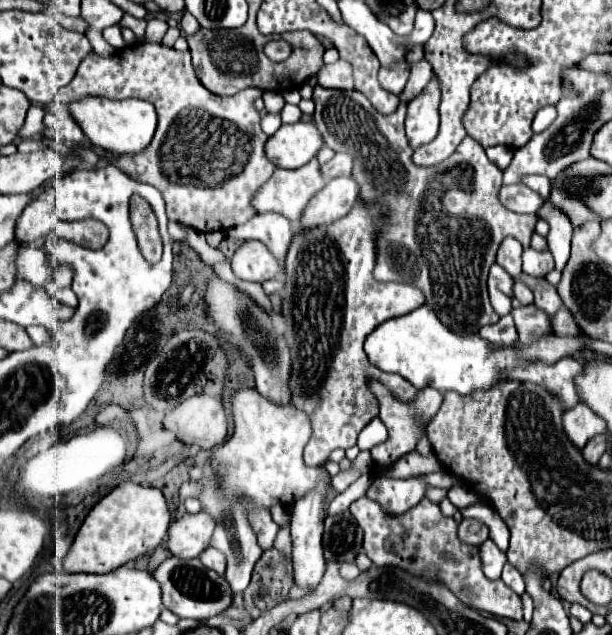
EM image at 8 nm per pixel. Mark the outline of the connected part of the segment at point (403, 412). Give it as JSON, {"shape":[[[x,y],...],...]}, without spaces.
{"shape":[[[371,379],[371,391],[379,399],[379,407],[381,407],[379,417],[381,417],[381,421],[385,423],[385,427],[389,431],[389,439],[371,449],[373,463],[379,471],[379,473],[375,473],[375,477],[385,477],[385,471],[391,469],[395,461],[399,461],[403,455],[417,449],[417,443],[419,443],[427,423],[435,417],[435,413],[439,411],[441,403],[443,403],[443,395],[437,389],[421,389],[421,391],[417,391],[417,395],[411,403],[403,403],[399,399],[395,399],[395,395],[391,395],[391,391],[381,387],[381,383],[375,383],[375,379]]]}

